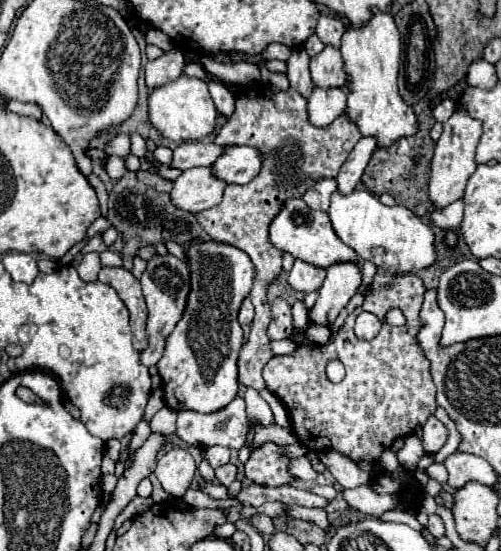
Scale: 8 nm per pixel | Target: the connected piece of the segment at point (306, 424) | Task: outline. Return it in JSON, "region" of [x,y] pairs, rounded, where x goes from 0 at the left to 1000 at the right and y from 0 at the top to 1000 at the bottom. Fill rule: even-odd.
{"region":[[[820,495],[788,499],[788,503],[784,499],[752,499],[745,528],[737,535],[729,535],[725,554],[713,557],[693,575],[693,586],[677,597],[677,604],[661,608],[661,619],[653,626],[641,626],[633,633],[617,633],[617,630],[601,626],[585,644],[545,648],[529,662],[525,688],[533,695],[533,706],[541,713],[549,713],[573,735],[577,753],[581,753],[581,768],[585,768],[585,786],[613,815],[621,815],[629,822],[669,815],[705,837],[721,837],[721,833],[725,837],[752,837],[760,819],[776,815],[792,793],[808,793],[808,789],[824,786],[836,771],[844,771],[852,764],[856,753],[864,753],[864,746],[872,739],[868,695],[856,677],[856,655],[840,641],[832,615],[828,615],[828,608],[840,593],[836,564],[840,564],[844,535],[848,535],[844,510]],[[780,557],[792,557],[808,568],[808,575],[812,575],[808,593],[776,593],[772,586],[764,586],[764,597],[756,601],[756,608],[745,619],[721,619],[709,612],[705,586],[721,564],[737,564],[737,568],[752,572],[756,579],[764,579]],[[665,652],[677,652],[693,673],[693,681],[681,695],[661,695],[649,681],[649,666]]]}

